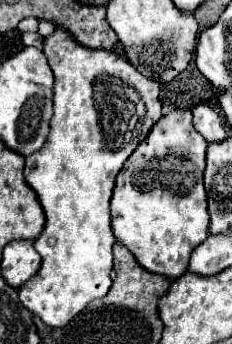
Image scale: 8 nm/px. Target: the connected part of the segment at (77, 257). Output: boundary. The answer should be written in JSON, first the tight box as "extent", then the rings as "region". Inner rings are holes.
{"extent":[19,28,163,328],"region":[[[55,28],[55,32],[45,38],[43,52],[55,74],[53,118],[49,124],[49,136],[41,150],[25,158],[25,182],[35,190],[47,224],[35,240],[35,250],[43,258],[41,270],[19,288],[19,300],[47,326],[63,328],[91,300],[103,298],[111,288],[109,272],[113,268],[111,246],[115,236],[111,232],[109,200],[115,178],[125,160],[147,138],[149,130],[163,114],[159,84],[141,76],[121,54],[111,50],[91,50],[79,44],[65,28]]]}

